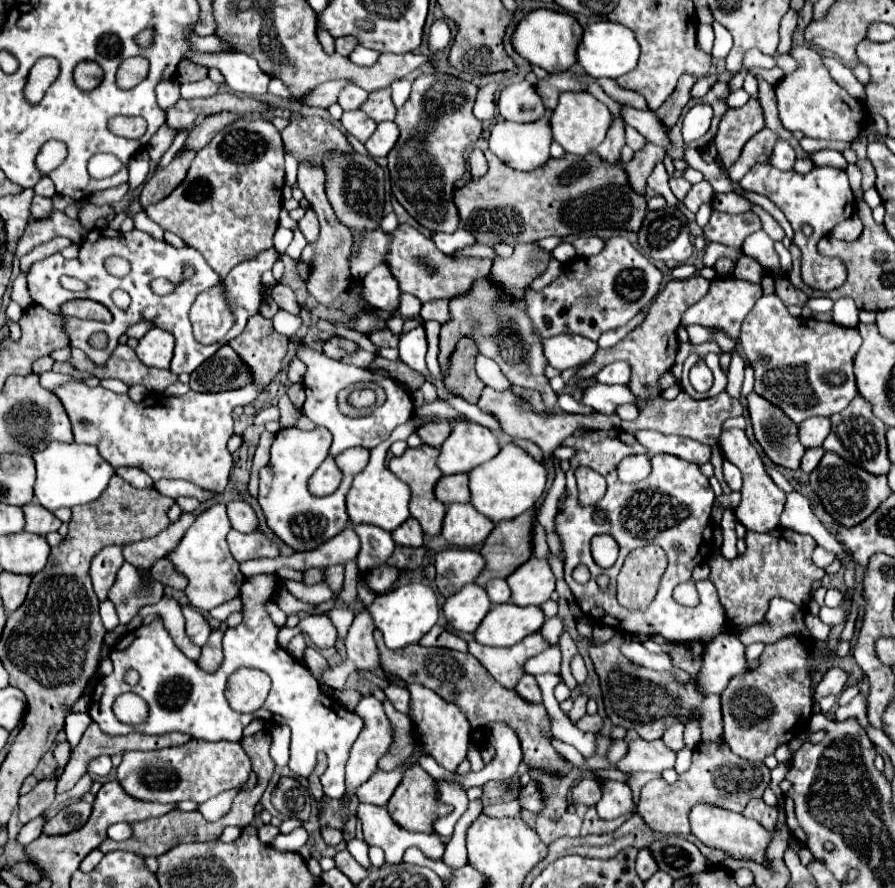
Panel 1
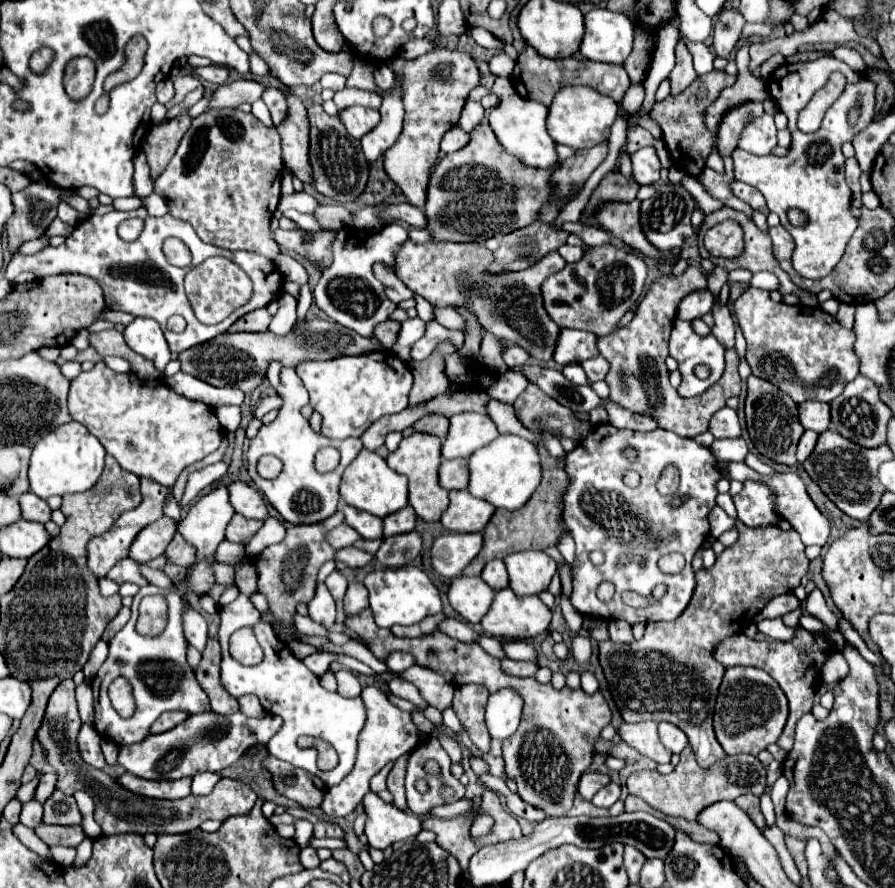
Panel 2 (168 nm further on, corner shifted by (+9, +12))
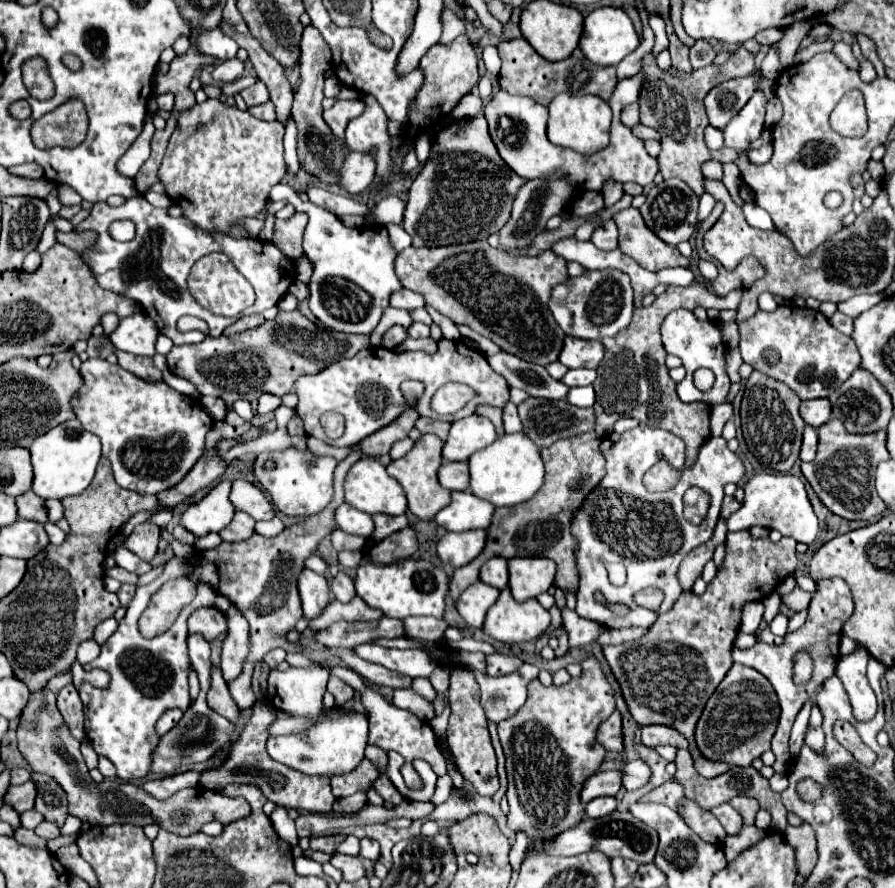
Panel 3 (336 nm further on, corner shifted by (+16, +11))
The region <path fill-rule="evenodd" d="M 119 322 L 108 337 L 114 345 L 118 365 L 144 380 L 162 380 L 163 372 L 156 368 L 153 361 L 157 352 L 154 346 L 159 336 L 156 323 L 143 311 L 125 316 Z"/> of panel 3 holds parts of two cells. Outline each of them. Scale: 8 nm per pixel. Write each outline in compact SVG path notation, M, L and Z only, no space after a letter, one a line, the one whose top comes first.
M143 311L120 319L118 327L108 337L117 351L137 356L154 357L158 327Z
M113 350L117 356L117 363L124 370L132 372L147 381L157 382L162 380L163 372L154 365L153 357L137 356L129 352Z

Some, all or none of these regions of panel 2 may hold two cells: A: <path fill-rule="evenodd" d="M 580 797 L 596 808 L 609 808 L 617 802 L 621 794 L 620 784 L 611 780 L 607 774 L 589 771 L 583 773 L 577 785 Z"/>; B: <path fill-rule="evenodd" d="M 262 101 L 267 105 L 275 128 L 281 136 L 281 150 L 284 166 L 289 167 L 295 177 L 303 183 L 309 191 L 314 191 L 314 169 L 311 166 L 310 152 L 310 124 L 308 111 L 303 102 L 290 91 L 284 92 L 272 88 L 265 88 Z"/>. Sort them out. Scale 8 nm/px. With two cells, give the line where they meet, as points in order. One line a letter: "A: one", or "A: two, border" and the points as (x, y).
A: two, border (611, 781), (608, 781), (590, 799), (590, 802)
B: two, border (286, 92), (289, 110), (286, 117), (275, 126)

